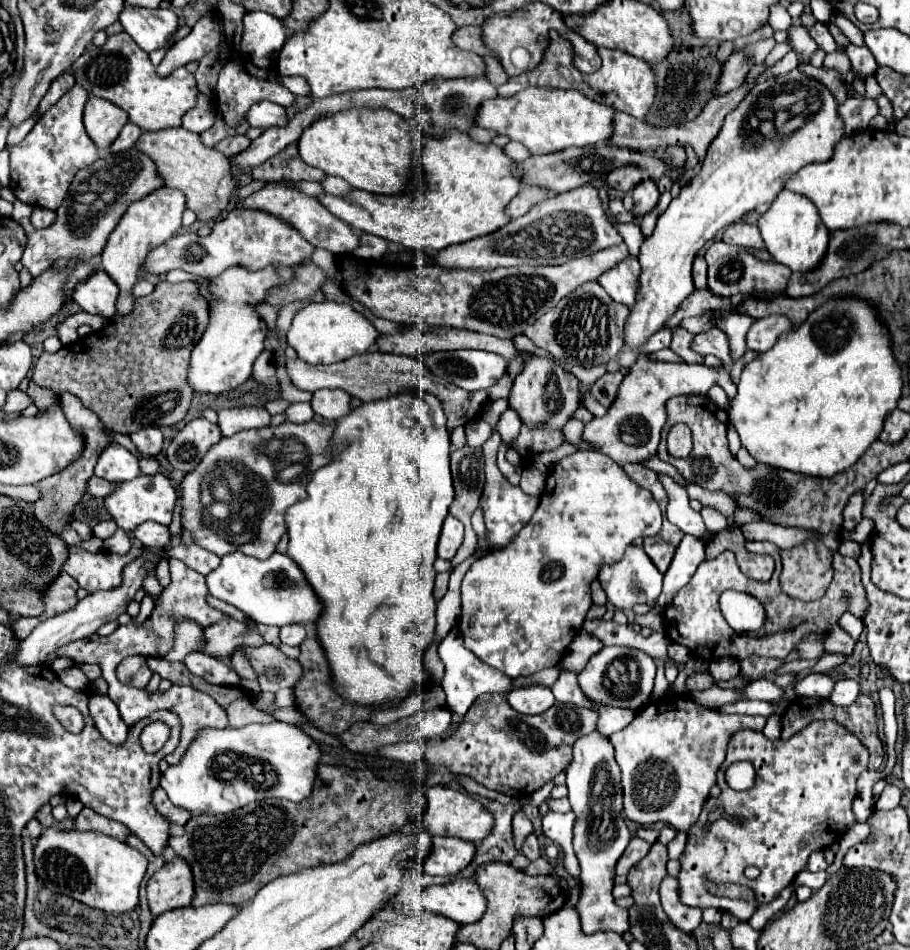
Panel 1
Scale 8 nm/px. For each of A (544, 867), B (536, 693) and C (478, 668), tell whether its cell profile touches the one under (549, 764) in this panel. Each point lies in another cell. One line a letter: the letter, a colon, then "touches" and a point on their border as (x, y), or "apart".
A: apart
B: touches (525, 713)
C: touches (480, 695)

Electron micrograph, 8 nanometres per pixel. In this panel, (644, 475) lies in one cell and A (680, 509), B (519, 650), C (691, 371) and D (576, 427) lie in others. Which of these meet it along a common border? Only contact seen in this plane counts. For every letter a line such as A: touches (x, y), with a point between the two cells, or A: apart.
A: touches (665, 491)
B: touches (644, 487)
C: touches (632, 463)
D: apart

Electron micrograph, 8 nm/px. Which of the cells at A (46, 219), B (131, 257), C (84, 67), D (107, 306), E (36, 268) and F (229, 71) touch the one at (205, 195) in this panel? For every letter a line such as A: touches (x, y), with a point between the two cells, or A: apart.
A: apart
B: touches (179, 191)
C: touches (161, 129)
D: apart
E: touches (151, 161)
F: touches (203, 142)

